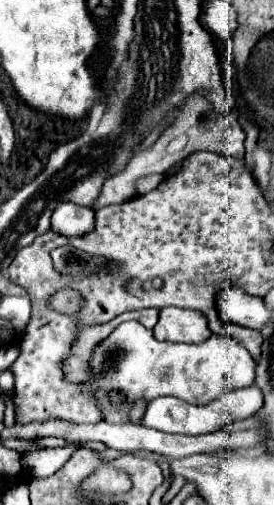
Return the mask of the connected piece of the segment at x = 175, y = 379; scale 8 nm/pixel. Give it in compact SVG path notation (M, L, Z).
M123 322L115 328L115 332L103 340L95 348L95 356L91 360L95 370L95 378L89 380L91 386L99 390L119 390L125 394L127 404L111 404L103 402L105 422L125 422L131 406L141 398L157 398L157 396L177 396L191 404L207 404L217 398L217 394L225 394L227 390L247 388L255 380L255 360L251 354L235 340L221 338L213 334L209 340L201 344L173 344L155 340L153 332L139 322Z

